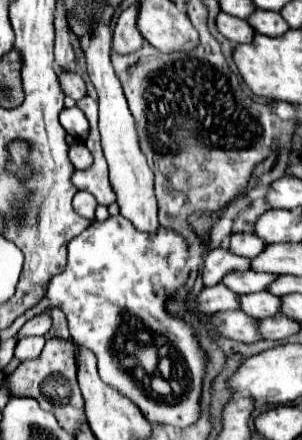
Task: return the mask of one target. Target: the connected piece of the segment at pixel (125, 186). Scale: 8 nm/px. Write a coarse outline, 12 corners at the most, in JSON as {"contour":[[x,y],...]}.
{"contour":[[112,28],[86,50],[120,214],[158,228],[154,174],[110,62]]}

